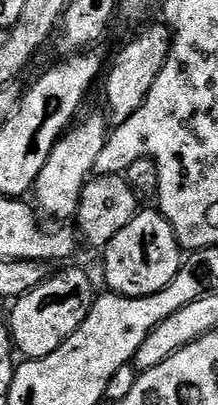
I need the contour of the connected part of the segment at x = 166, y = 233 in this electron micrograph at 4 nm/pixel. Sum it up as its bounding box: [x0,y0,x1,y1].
[106,208,184,297]

